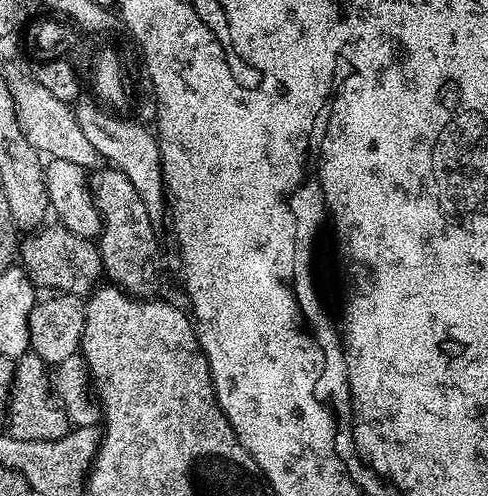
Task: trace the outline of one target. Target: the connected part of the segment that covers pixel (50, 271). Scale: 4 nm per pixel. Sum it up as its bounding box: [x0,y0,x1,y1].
[21,223,102,296]

